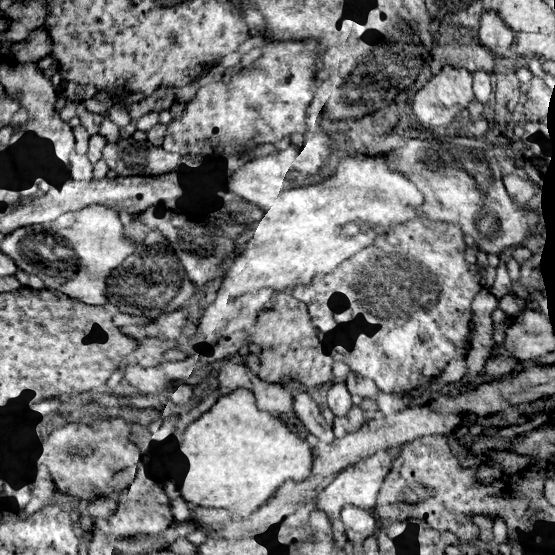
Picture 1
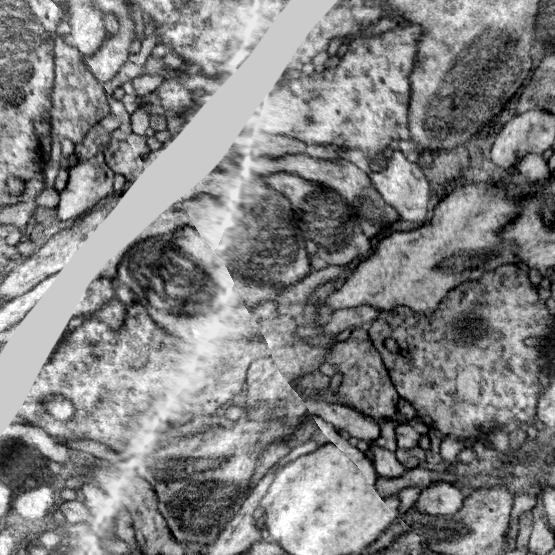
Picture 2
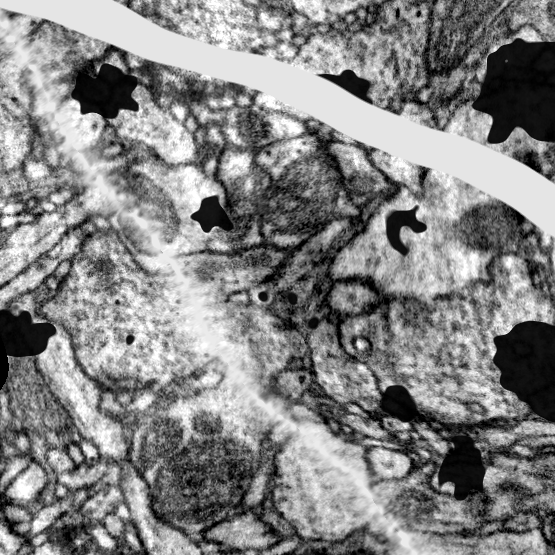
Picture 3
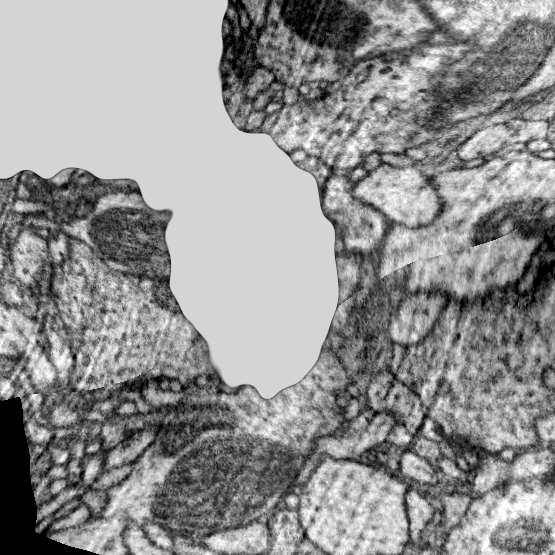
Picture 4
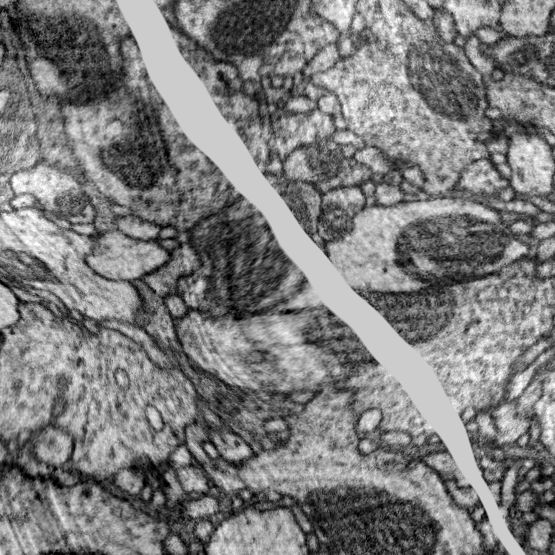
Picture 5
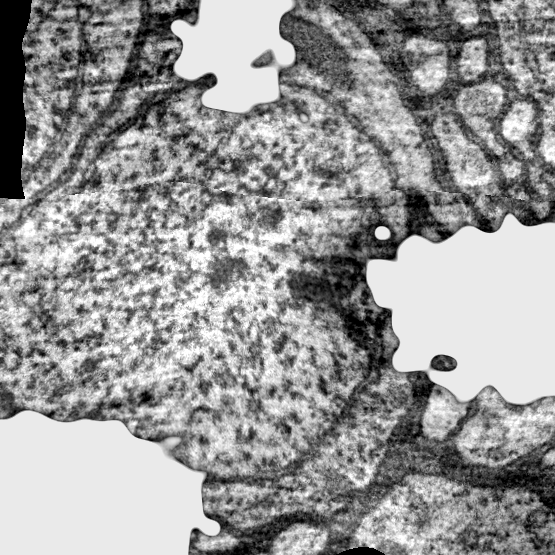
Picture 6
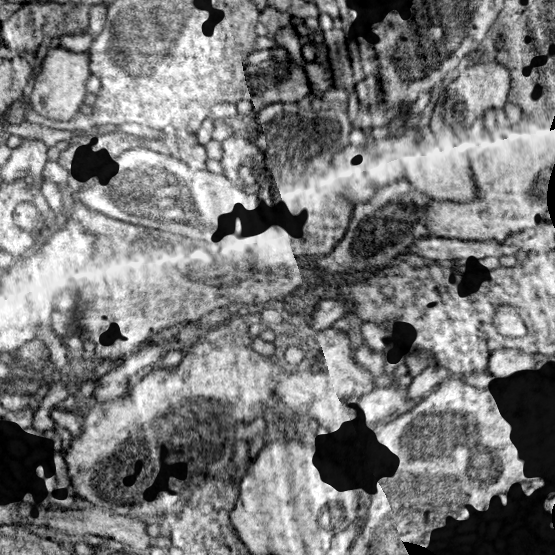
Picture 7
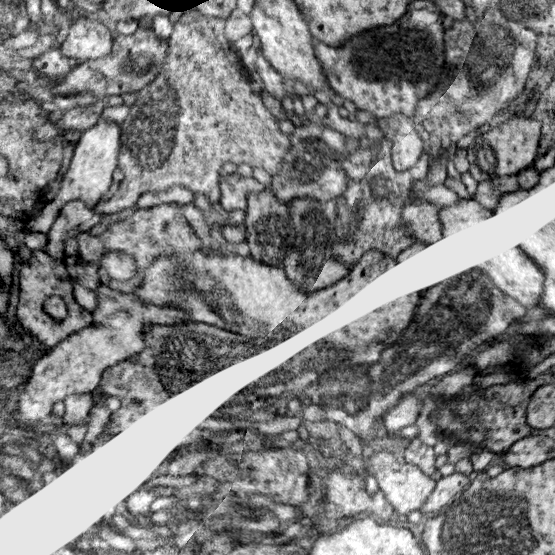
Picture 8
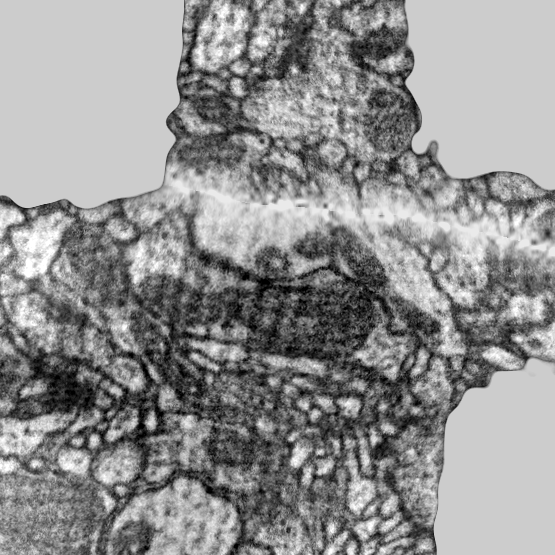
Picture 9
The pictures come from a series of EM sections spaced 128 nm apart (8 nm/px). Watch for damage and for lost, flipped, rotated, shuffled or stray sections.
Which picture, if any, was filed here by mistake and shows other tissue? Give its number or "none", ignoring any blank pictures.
6

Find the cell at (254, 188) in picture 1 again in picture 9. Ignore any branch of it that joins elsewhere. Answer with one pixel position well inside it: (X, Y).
(34, 246)

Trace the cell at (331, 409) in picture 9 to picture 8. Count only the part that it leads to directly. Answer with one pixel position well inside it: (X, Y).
(164, 481)

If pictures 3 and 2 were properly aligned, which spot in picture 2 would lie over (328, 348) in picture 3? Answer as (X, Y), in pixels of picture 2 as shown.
(360, 350)

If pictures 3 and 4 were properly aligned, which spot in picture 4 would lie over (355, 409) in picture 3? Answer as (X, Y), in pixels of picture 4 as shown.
(395, 438)

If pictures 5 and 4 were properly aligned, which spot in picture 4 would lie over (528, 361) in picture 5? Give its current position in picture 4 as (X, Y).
(88, 355)

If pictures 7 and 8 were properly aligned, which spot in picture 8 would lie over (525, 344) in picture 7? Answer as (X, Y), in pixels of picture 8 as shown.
(553, 435)

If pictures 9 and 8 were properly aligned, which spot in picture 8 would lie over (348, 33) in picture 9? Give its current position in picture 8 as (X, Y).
(186, 51)

